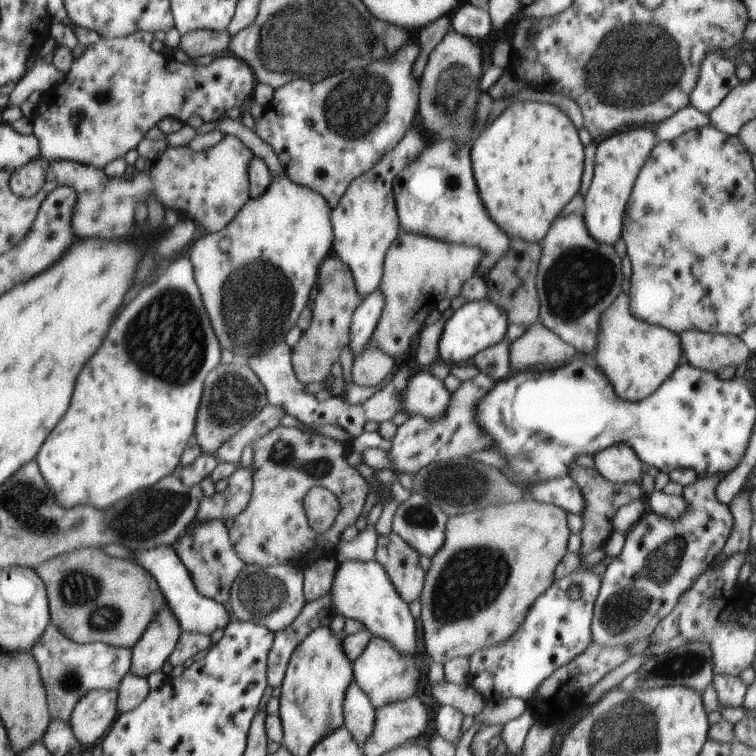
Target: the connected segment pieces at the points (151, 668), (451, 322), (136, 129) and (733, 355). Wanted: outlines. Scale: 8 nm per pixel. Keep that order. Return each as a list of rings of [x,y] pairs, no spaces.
[[[169,606],[162,608],[133,646],[129,672],[140,678],[148,678],[160,671],[176,647],[180,632],[180,624],[172,610]]]
[[[487,299],[478,302],[467,302],[456,312],[451,312],[450,318],[446,320],[437,345],[438,358],[444,362],[452,362],[454,365],[468,362],[478,352],[502,342],[510,325],[508,314],[502,306],[496,306]]]
[[[136,32],[128,37],[119,37],[119,38],[104,38],[100,36],[98,42],[90,44],[87,47],[85,52],[76,58],[72,64],[72,69],[65,76],[64,82],[52,86],[48,91],[41,94],[41,101],[37,105],[37,110],[35,117],[32,119],[32,126],[34,126],[33,134],[38,138],[40,156],[36,160],[30,160],[28,164],[16,168],[12,172],[11,181],[9,182],[10,189],[18,197],[29,198],[36,196],[44,182],[46,182],[46,170],[50,166],[50,162],[78,162],[78,164],[84,164],[86,166],[94,166],[94,168],[104,169],[108,163],[111,163],[113,160],[124,158],[124,156],[133,149],[136,149],[140,142],[145,138],[148,130],[151,130],[152,127],[156,127],[158,122],[163,118],[176,118],[180,120],[183,124],[186,124],[190,118],[198,117],[202,118],[203,123],[216,122],[217,119],[224,117],[224,114],[228,110],[233,108],[241,108],[241,106],[253,97],[254,90],[254,74],[243,61],[240,61],[237,57],[234,56],[218,56],[214,58],[208,66],[194,66],[194,64],[182,64],[182,62],[177,62],[173,57],[170,57],[169,54],[164,52],[154,52],[151,48],[154,36],[148,32]]]
[[[691,329],[680,335],[684,361],[692,368],[716,372],[724,366],[737,368],[752,355],[738,335],[704,333]]]

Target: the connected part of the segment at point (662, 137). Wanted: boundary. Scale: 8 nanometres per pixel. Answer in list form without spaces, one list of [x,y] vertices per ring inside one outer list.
[[[689,105],[658,124],[655,135],[657,141],[672,141],[690,130],[703,128],[707,125],[710,125],[709,116]]]

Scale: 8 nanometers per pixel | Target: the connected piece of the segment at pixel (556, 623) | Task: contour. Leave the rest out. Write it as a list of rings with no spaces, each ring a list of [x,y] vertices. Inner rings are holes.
[[[582,566],[555,580],[532,604],[528,618],[524,618],[520,628],[506,642],[488,646],[486,650],[482,648],[470,656],[468,683],[486,702],[500,702],[508,698],[525,702],[532,700],[544,681],[592,644],[593,611],[601,584],[601,578],[594,570]],[[572,586],[580,586],[580,598],[568,596],[568,588]]]

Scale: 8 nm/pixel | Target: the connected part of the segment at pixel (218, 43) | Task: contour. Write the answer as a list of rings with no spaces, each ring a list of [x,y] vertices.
[[[196,30],[181,36],[178,48],[188,55],[190,59],[203,56],[218,56],[226,48],[229,48],[231,41],[230,32],[212,32],[212,30]]]

